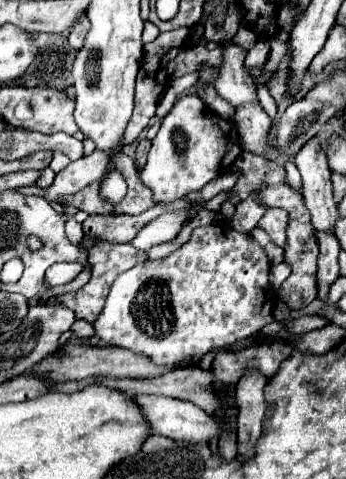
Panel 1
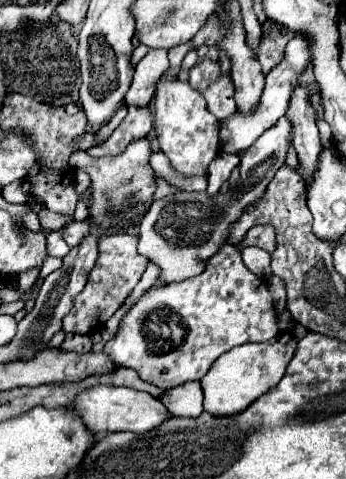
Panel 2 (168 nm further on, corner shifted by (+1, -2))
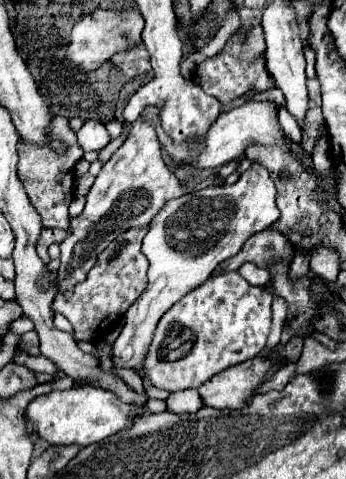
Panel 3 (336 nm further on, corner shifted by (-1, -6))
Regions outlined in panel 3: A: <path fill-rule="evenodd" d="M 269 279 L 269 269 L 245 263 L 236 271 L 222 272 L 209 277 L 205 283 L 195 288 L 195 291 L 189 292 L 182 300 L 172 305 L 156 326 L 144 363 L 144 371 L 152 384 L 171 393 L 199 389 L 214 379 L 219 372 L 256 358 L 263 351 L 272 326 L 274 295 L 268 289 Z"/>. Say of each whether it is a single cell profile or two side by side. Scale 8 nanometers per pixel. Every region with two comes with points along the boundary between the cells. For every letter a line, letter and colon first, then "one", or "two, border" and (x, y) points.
A: two, border (235, 271), (249, 283), (267, 287)

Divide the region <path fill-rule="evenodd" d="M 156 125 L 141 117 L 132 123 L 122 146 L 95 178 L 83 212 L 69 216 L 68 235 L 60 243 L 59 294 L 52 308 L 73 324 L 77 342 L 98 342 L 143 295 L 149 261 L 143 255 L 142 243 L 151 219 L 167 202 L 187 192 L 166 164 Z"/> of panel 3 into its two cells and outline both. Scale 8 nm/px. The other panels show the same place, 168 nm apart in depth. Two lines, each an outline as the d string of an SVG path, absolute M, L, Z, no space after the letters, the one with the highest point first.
M139 117L122 146L102 166L95 178L83 212L69 216L68 235L60 243L61 258L58 268L58 293L69 291L85 281L87 273L95 266L97 257L119 233L129 228L150 225L151 219L170 200L183 196L187 190L166 164L154 122Z
M150 225L134 227L119 233L97 257L95 266L87 273L85 281L73 289L56 295L52 308L73 324L77 342L98 342L109 329L124 319L125 313L148 286L149 261L142 252L142 243Z

